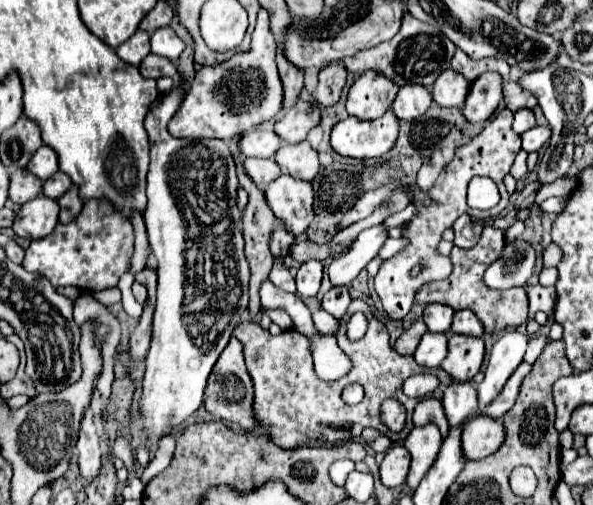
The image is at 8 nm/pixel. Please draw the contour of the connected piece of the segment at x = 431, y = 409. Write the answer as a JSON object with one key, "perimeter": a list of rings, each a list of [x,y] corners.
{"perimeter":[[[423,399],[417,407],[415,407],[415,413],[413,413],[413,423],[417,427],[423,427],[427,423],[435,423],[441,431],[443,437],[447,437],[449,433],[449,423],[445,419],[445,413],[443,413],[443,407],[441,407],[441,401],[437,399]]]}

